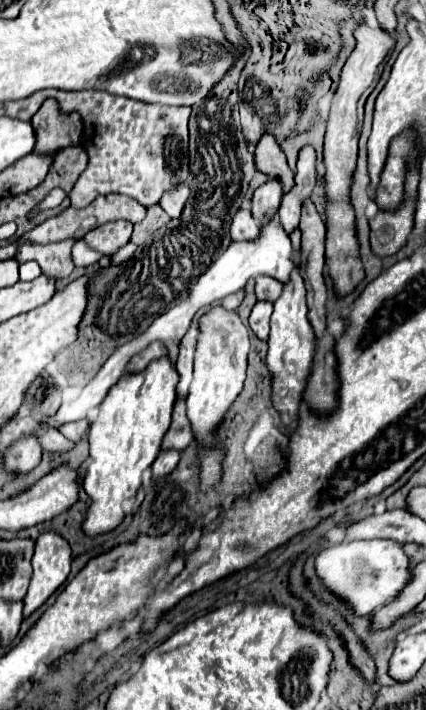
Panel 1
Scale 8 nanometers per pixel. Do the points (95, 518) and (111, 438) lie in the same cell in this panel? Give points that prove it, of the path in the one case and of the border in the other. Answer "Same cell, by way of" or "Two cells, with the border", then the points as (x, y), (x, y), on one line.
Same cell, by way of (97, 507), (102, 479), (112, 459)

